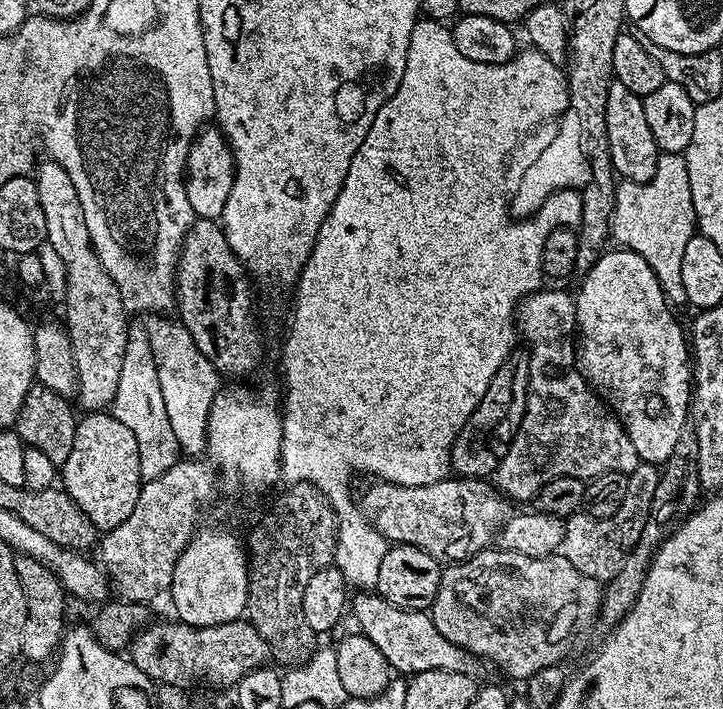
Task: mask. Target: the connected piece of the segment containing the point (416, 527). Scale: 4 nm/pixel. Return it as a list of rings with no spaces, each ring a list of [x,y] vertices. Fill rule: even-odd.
[[[447,476],[436,483],[418,487],[402,487],[388,481],[375,481],[372,484],[373,485],[365,492],[363,498],[360,498],[361,513],[367,517],[369,524],[372,525],[373,528],[378,529],[389,543],[412,545],[416,549],[425,550],[425,552],[430,554],[432,558],[439,561],[441,564],[460,563],[463,560],[468,560],[469,557],[476,555],[480,551],[485,551],[491,545],[489,543],[491,541],[493,543],[499,537],[502,526],[504,526],[514,514],[514,506],[511,499],[504,496],[491,481],[481,477]]]

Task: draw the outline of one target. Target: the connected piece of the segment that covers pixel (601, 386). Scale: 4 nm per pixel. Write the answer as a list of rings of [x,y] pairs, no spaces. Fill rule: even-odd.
[[[605,251],[596,259],[594,266],[583,273],[580,293],[575,293],[576,367],[593,392],[623,424],[625,434],[634,442],[634,450],[638,450],[640,461],[660,466],[674,454],[674,446],[678,446],[678,438],[690,420],[693,383],[690,344],[685,329],[683,332],[679,322],[672,317],[673,309],[646,258],[632,251],[616,251]]]

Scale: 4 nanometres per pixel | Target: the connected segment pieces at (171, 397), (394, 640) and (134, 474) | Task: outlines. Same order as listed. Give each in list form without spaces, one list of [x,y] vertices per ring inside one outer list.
[[[152,316],[144,325],[150,338],[154,364],[158,366],[158,382],[161,383],[166,414],[181,451],[188,456],[198,456],[207,449],[209,410],[221,389],[222,380],[210,360],[198,350],[194,338],[190,337],[183,324],[161,320],[161,317]]]
[[[364,590],[351,597],[350,616],[356,619],[360,627],[357,628],[359,635],[370,638],[370,642],[382,650],[382,658],[386,658],[393,673],[444,670],[464,672],[467,677],[479,677],[481,661],[462,646],[450,642],[450,638],[442,638],[427,611],[399,608],[371,591]]]
[[[108,410],[81,415],[76,422],[74,450],[62,465],[62,487],[78,510],[94,522],[97,530],[122,526],[134,514],[141,483],[138,441],[131,430]]]

